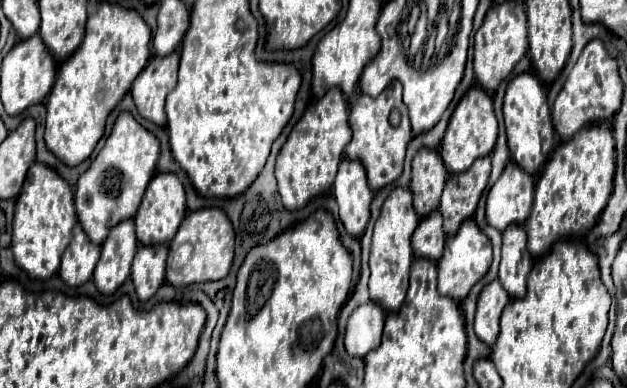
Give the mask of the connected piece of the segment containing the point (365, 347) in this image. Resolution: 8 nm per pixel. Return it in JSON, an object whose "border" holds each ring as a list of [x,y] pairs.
{"border":[[[369,300],[361,308],[355,308],[355,312],[347,320],[345,328],[345,348],[351,356],[365,356],[369,350],[373,350],[381,342],[383,334],[383,320],[385,310],[379,302]]]}

